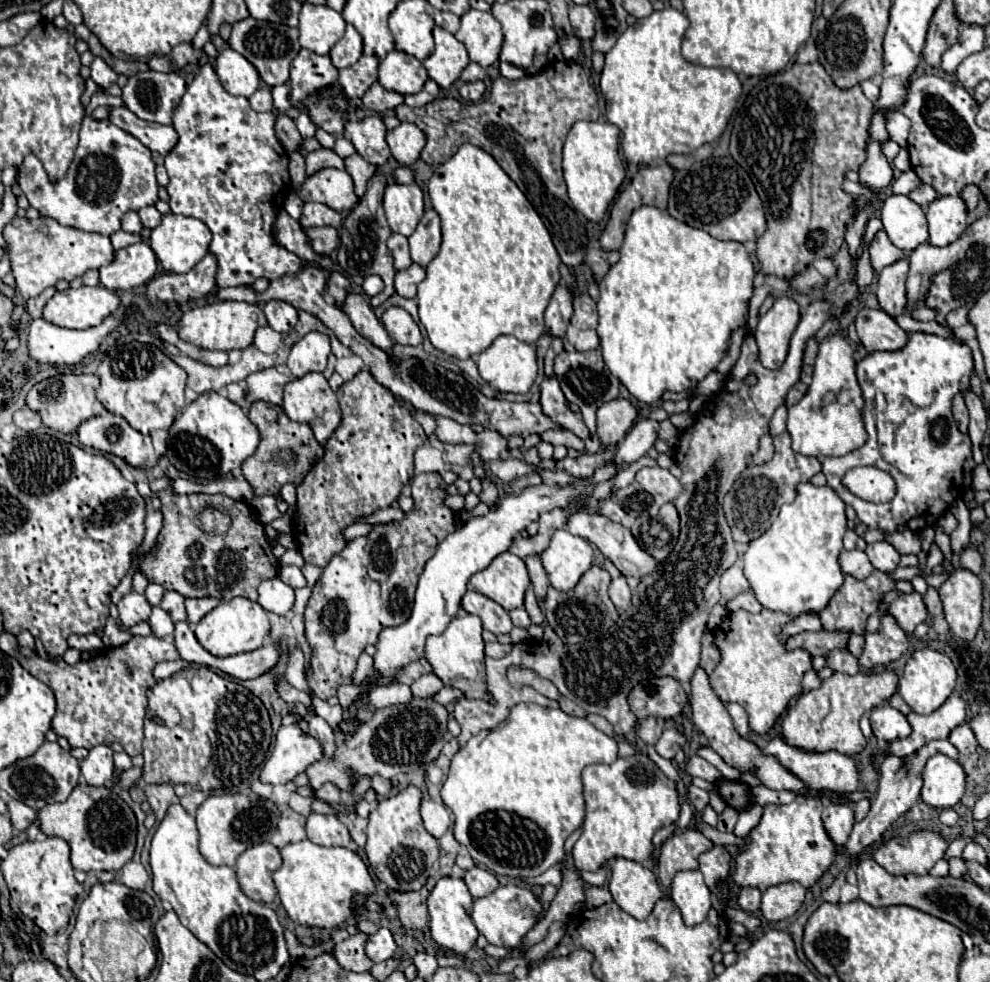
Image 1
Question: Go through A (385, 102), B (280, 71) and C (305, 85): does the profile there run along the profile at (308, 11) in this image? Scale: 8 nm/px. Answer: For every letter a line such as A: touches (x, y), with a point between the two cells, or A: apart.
A: apart
B: touches (298, 38)
C: touches (314, 52)

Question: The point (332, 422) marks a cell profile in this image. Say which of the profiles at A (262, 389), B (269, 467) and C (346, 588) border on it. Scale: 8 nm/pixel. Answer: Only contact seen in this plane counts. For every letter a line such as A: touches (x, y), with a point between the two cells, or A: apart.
A: touches (283, 391)
B: touches (302, 423)
C: apart

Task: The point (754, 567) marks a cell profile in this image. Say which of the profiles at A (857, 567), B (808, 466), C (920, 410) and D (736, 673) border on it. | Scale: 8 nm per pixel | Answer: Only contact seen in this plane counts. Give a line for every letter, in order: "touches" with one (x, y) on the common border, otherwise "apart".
A: touches (838, 563)
B: touches (777, 511)
C: touches (837, 493)
D: touches (779, 611)

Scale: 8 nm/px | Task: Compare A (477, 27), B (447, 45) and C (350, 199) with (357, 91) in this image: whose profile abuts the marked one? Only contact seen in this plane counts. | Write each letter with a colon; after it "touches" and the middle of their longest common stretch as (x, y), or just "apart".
A: apart
B: apart
C: apart

